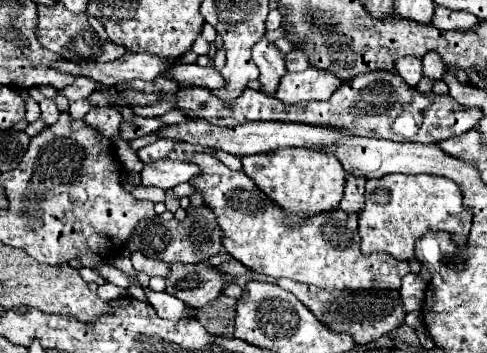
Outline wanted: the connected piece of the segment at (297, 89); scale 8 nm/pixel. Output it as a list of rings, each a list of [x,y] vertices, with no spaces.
[[[308,67],[300,73],[286,73],[280,79],[276,97],[282,103],[302,103],[302,101],[326,101],[342,85],[340,77],[328,73],[326,69]]]

